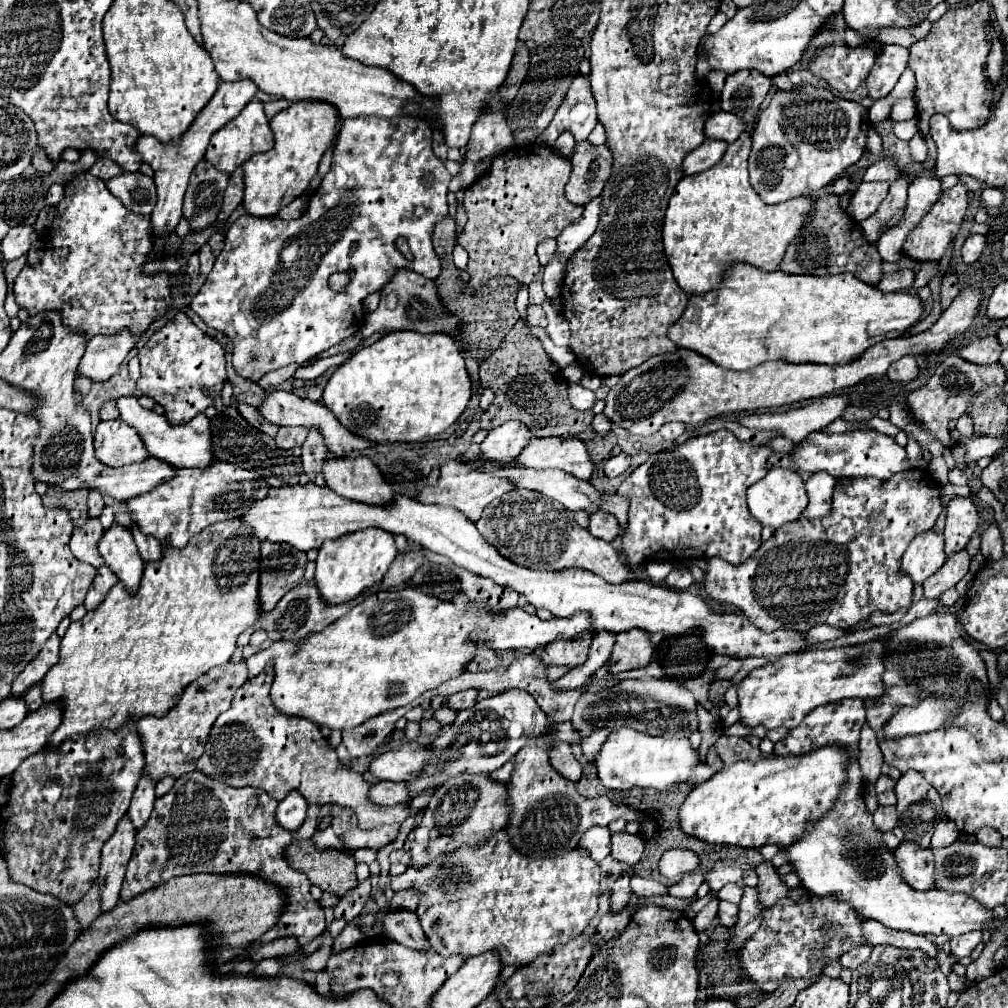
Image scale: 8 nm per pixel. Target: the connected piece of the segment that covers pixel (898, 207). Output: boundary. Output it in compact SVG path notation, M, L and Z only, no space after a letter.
M899 175L893 183L891 183L891 189L889 189L889 195L885 197L885 201L881 203L881 207L861 223L861 229L863 229L863 235L869 243L875 243L879 239L879 231L881 227L889 225L893 227L895 223L899 223L899 219L903 217L903 211L905 211L905 205L907 205L907 177L905 175Z

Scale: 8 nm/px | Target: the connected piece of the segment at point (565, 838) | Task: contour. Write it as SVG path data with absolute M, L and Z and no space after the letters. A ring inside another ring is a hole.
M545 731L541 737L531 739L515 757L515 771L507 783L511 819L509 837L513 845L529 857L557 857L577 847L581 835L593 825L609 825L615 819L641 821L641 811L627 805L613 803L609 797L587 799L579 795L573 781L555 771L549 759L549 751L555 741L553 731Z

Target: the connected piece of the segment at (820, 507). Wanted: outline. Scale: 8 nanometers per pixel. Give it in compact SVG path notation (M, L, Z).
M825 471L811 475L809 481L807 481L809 505L807 505L807 509L803 511L801 517L805 517L805 519L821 519L821 517L829 515L833 485L835 485L835 479Z

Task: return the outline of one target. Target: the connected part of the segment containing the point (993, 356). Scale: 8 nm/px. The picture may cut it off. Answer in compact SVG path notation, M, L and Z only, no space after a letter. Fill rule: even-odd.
M987 335L987 337L981 337L965 347L959 349L959 355L969 361L969 363L977 363L977 365L991 365L991 363L997 363L999 361L999 355L1001 355L1003 347L997 339L997 335Z

